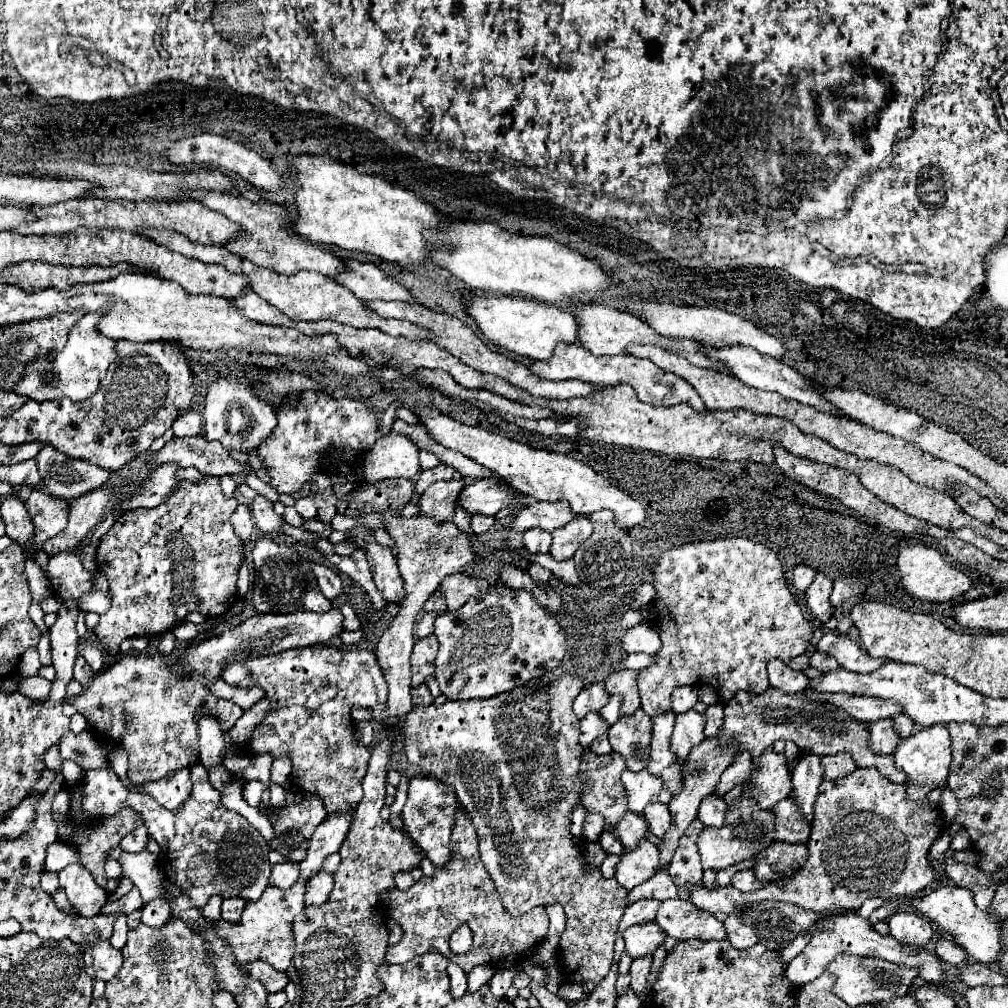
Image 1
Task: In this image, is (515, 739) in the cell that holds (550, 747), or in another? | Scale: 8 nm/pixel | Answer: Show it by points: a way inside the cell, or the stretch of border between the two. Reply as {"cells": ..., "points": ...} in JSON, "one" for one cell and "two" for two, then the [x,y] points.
{"cells":"one","points":[[526,734]]}

